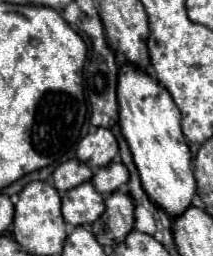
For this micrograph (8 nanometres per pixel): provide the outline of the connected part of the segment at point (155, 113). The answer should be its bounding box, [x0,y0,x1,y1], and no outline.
[117,63,195,217]

